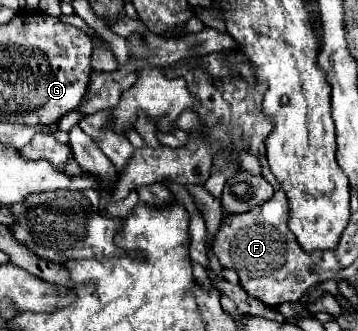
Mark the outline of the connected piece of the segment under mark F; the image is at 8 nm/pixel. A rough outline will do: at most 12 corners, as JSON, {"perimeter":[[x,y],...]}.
{"perimeter":[[284,191],[226,215],[212,251],[268,307],[338,277],[306,253]]}

